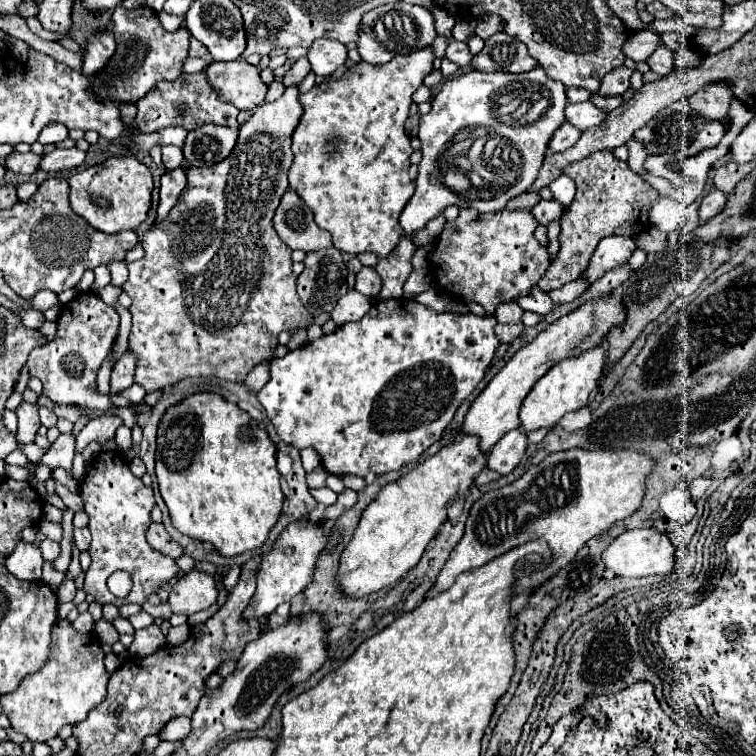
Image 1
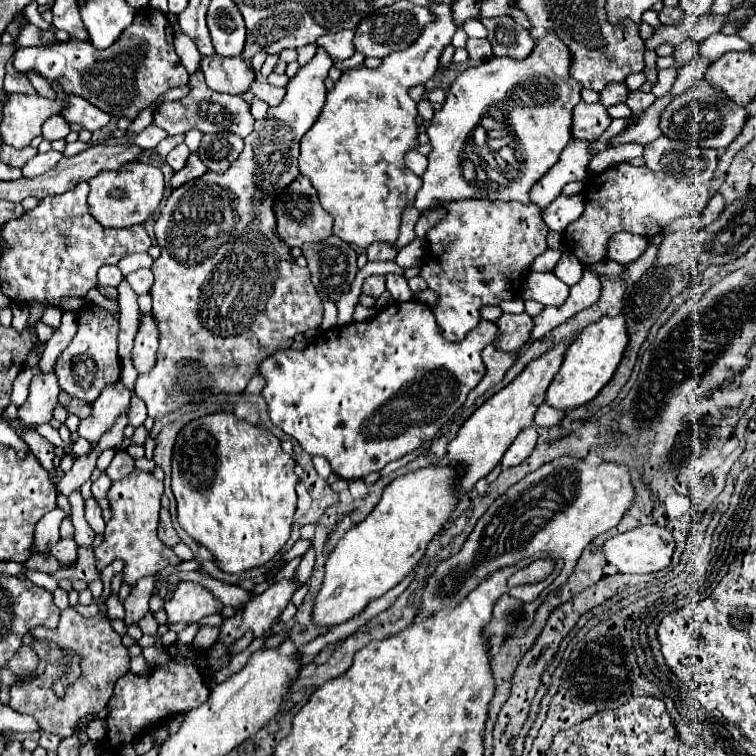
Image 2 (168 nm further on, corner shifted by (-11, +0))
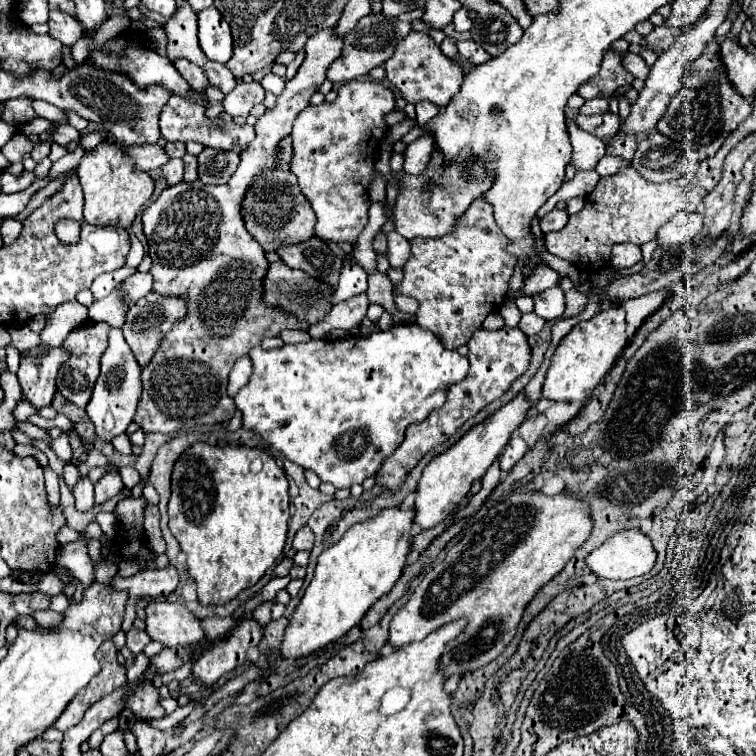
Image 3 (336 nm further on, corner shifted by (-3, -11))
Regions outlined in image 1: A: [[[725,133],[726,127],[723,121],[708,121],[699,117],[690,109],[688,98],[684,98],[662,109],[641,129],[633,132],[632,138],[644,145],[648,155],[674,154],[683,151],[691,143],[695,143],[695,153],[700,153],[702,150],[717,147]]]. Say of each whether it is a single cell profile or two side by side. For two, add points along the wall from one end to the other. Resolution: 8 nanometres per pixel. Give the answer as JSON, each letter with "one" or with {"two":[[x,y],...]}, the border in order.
{"A":"one"}

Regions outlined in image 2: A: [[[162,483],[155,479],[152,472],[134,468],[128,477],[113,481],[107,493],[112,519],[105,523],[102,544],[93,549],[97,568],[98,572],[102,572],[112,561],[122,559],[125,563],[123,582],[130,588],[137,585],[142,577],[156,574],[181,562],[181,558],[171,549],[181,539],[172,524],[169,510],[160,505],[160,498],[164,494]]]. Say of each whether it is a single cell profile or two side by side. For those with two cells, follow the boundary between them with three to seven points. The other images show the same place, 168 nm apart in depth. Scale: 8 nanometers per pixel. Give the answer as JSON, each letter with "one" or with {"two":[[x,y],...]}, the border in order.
{"A":{"two":[[161,508],[158,513],[156,534],[165,544],[171,547]]}}

